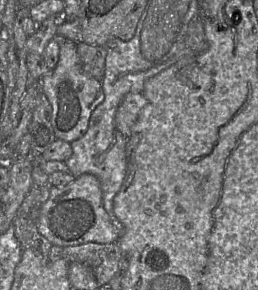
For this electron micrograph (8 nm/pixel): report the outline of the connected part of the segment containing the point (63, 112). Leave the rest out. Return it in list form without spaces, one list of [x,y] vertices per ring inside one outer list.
[[[64,40],[56,67],[40,80],[40,90],[52,107],[51,124],[57,139],[69,143],[82,137],[88,129],[94,109],[104,100],[102,82],[84,72],[77,52],[77,43]]]

